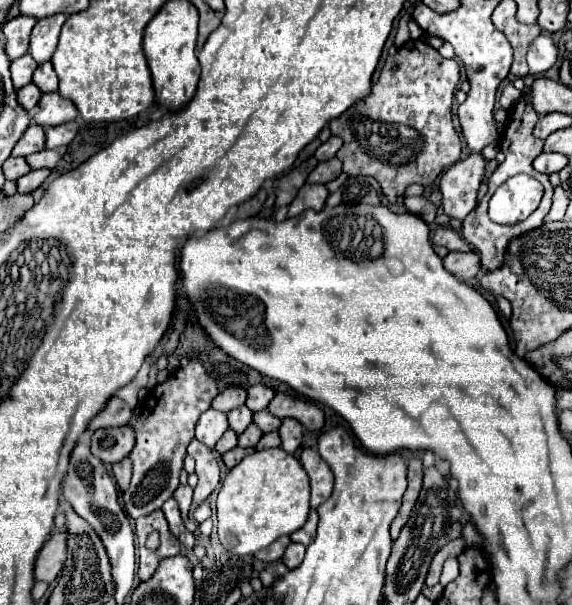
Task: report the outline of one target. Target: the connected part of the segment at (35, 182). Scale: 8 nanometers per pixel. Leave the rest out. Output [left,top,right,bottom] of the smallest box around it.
[17,170,49,194]

